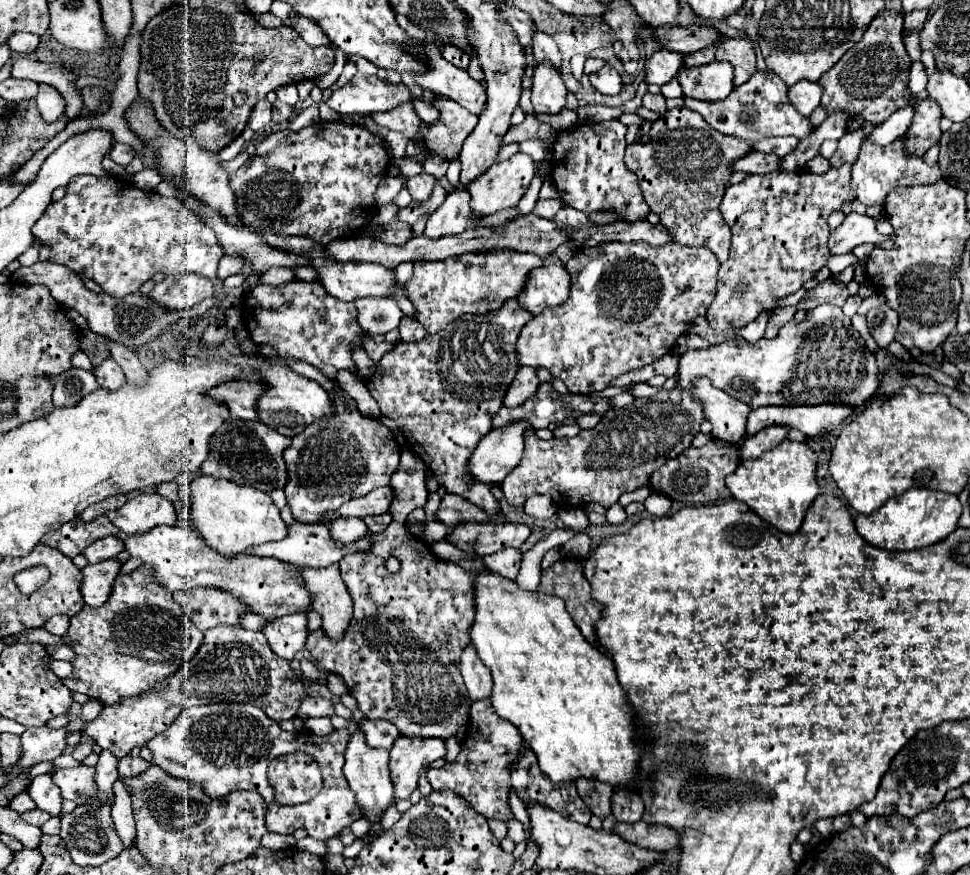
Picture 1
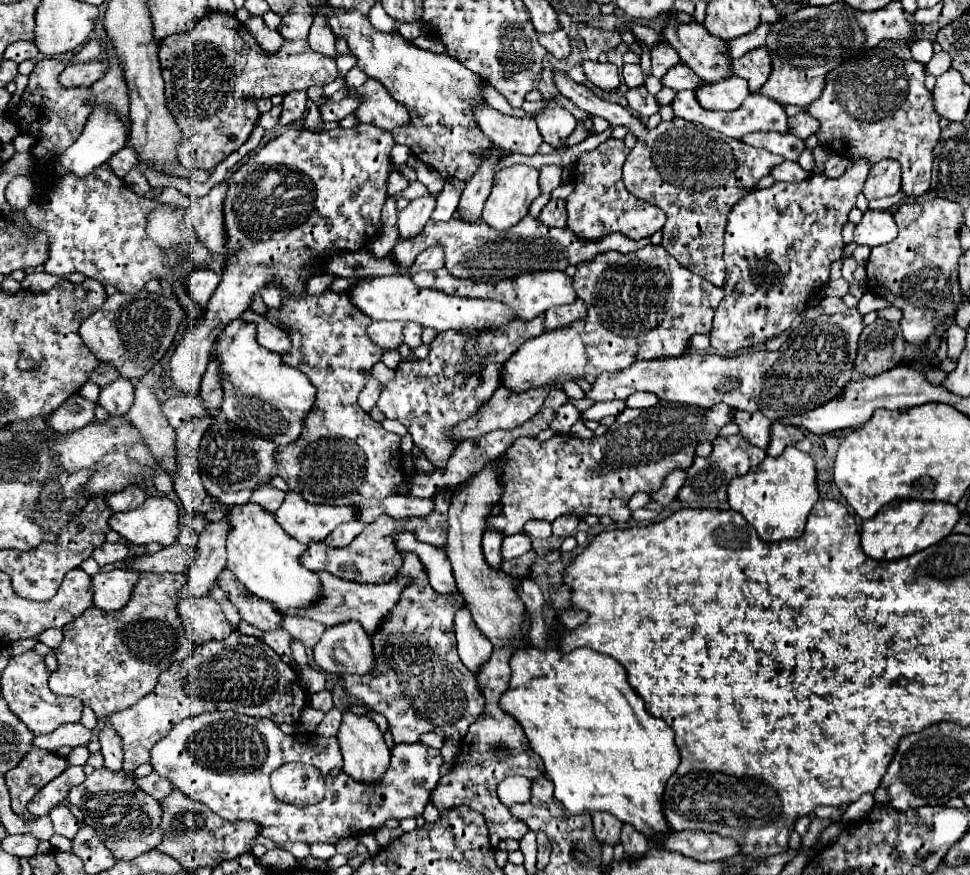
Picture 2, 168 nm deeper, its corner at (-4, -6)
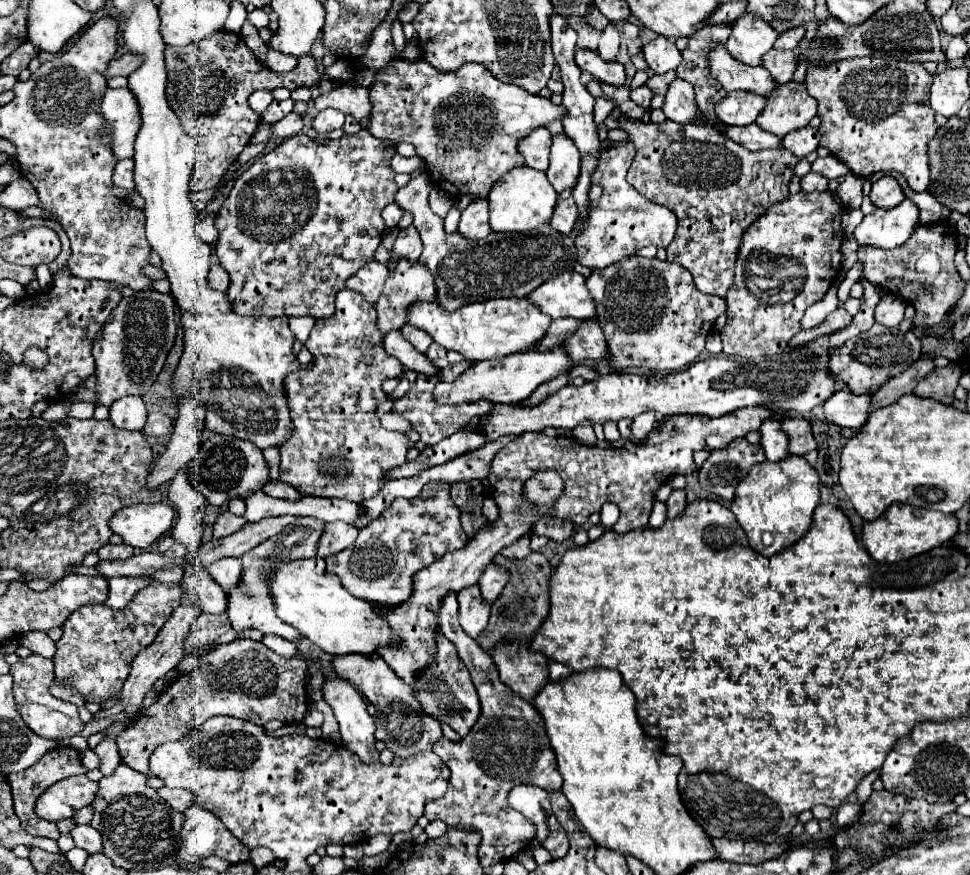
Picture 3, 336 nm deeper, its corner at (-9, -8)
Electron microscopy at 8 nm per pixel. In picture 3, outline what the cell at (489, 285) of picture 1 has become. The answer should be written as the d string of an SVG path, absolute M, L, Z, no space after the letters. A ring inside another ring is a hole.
M563 272L561 276L547 280L541 288L535 288L527 300L551 318L595 318L593 298L589 296L585 278L577 272Z

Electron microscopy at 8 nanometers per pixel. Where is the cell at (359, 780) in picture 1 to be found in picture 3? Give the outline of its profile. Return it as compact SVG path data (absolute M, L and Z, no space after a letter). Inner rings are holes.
M333 678L333 680L323 684L323 698L333 708L333 714L337 718L337 722L339 722L343 746L347 750L351 750L353 754L357 754L361 762L375 762L375 760L379 760L379 752L375 748L375 742L377 742L375 740L375 720L369 716L367 704L365 704L363 696L349 682Z

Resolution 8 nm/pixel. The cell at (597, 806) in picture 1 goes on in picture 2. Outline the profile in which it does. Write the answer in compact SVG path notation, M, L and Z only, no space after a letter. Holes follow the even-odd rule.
M594 812L592 814L592 822L594 822L594 836L600 844L608 844L608 846L616 846L620 842L620 830L622 824L612 818L612 814L608 812Z

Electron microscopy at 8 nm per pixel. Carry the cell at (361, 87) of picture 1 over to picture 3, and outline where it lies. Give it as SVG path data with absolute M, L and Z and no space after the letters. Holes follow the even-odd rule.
M327 108L327 110L321 110L315 120L313 120L313 128L319 132L319 134L325 134L329 130L335 130L335 128L341 128L345 122L345 114L343 112L337 112L333 108Z

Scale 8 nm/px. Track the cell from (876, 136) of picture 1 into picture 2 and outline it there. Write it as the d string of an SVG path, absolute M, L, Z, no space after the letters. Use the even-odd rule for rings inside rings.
M852 160L840 178L810 176L800 184L776 182L772 188L746 194L732 208L724 238L726 296L714 314L714 328L710 332L712 348L718 354L734 354L780 336L790 328L792 320L804 312L810 296L826 286L830 264L842 256L842 226L848 222L848 212L854 208L856 196L862 192L868 170L870 166L866 160Z

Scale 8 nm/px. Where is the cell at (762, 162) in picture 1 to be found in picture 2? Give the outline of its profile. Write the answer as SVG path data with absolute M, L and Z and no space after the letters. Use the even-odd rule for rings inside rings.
M786 160L784 164L780 164L772 170L772 176L774 176L774 180L782 180L782 182L802 182L804 178L810 176L810 172L800 168L798 162L788 162Z

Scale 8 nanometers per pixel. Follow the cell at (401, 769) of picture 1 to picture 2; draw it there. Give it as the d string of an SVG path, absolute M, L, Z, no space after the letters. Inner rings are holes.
M204 712L194 718L182 720L178 726L170 730L166 738L162 738L152 750L150 750L150 764L156 774L168 778L178 790L182 790L190 800L206 804L214 814L218 814L224 820L236 822L236 820L252 820L258 822L260 834L264 838L274 840L276 844L282 842L330 842L336 844L340 838L348 836L360 836L362 832L376 830L384 826L386 820L396 818L416 818L424 812L426 804L430 802L430 794L440 780L440 766L442 756L440 750L434 750L430 746L424 746L420 742L416 744L398 744L390 754L390 766L384 772L384 778L380 782L374 782L372 786L364 786L364 782L356 782L354 778L348 778L342 770L342 758L340 758L340 746L336 738L316 738L314 734L284 734L276 722L268 718L254 718L244 716L238 712ZM288 762L306 762L312 764L324 774L326 782L326 794L324 800L316 806L304 806L296 808L290 804L282 804L278 798L274 798L270 788L270 774L278 770L280 766Z

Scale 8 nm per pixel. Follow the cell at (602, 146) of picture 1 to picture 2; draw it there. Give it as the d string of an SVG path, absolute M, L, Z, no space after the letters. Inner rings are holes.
M608 138L596 150L584 152L576 162L572 178L576 190L566 200L566 208L568 208L568 228L584 242L594 242L614 232L620 232L632 240L640 240L650 238L654 232L660 232L664 228L666 214L658 206L638 200L624 188L622 164L628 152L630 150L624 146L622 140Z

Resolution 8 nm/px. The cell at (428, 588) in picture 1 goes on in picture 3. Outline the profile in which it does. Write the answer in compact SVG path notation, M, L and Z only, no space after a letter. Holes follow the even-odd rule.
M435 630L435 640L437 640L437 654L435 660L417 672L411 688L419 704L423 706L423 712L439 720L441 724L449 724L459 736L467 736L477 718L481 716L481 704L479 704L479 694L475 690L475 684L469 676L469 670L465 664L459 660L457 650L453 642L449 642L439 630Z

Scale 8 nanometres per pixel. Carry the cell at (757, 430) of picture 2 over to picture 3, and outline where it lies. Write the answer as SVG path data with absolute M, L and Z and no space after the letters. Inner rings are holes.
M765 420L759 428L759 434L761 434L761 446L769 462L787 456L787 436L781 430L781 424L777 420Z

